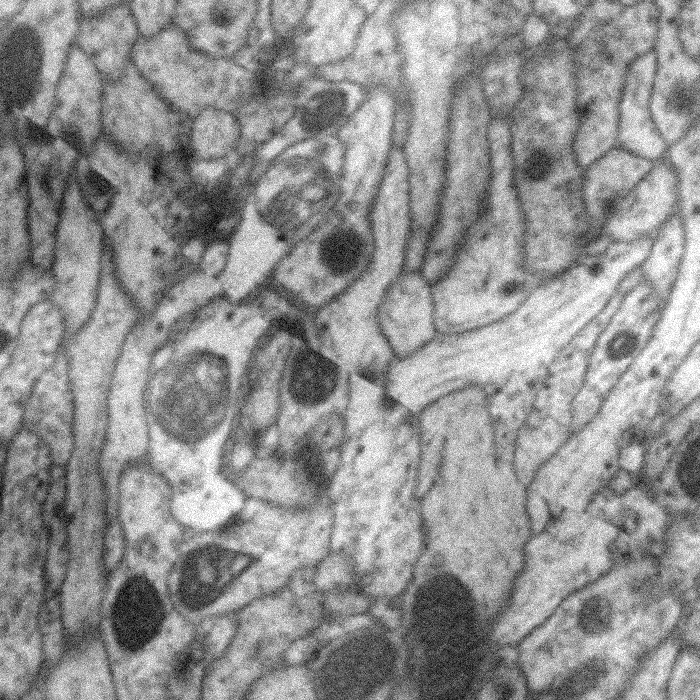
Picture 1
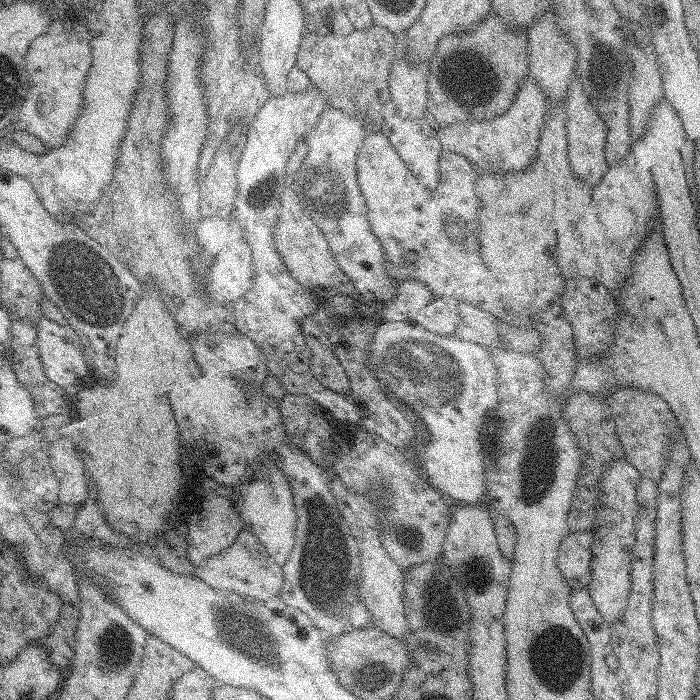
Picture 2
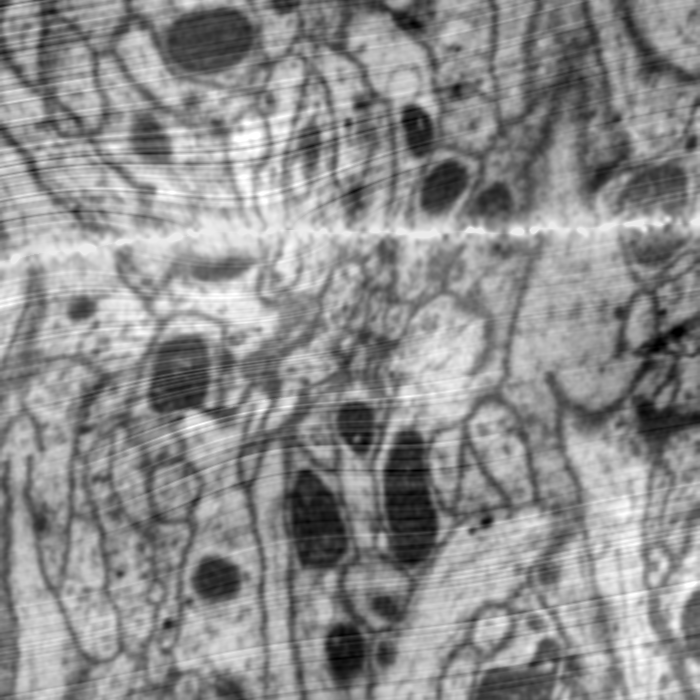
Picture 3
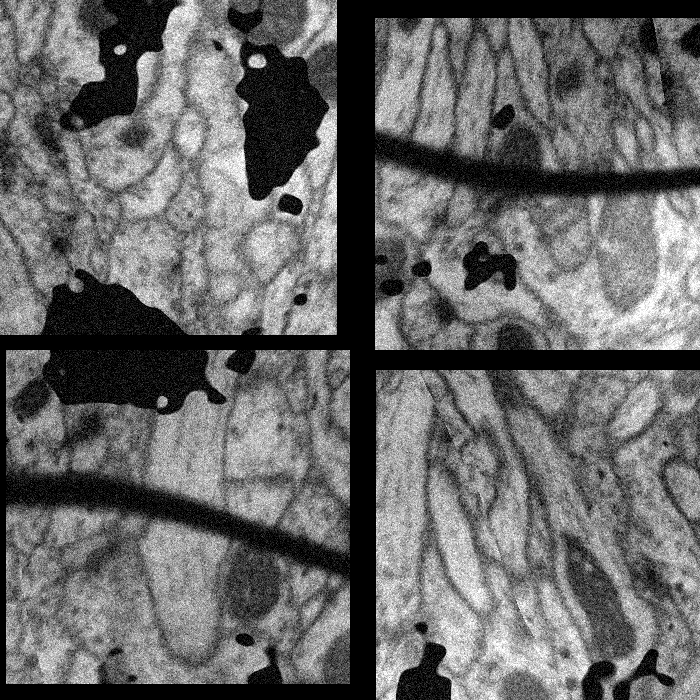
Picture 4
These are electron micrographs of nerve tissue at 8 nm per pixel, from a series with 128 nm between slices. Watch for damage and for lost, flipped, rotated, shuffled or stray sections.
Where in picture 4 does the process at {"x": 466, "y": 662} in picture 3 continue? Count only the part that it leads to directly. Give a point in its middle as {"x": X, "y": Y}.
{"x": 457, "y": 626}

